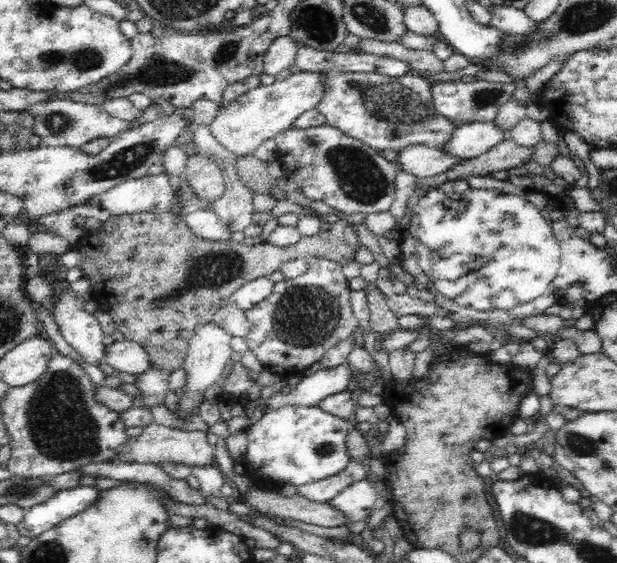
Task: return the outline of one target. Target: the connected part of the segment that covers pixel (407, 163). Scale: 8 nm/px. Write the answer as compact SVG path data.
M414 144L397 151L398 168L418 179L441 174L461 161L464 159L423 144Z

